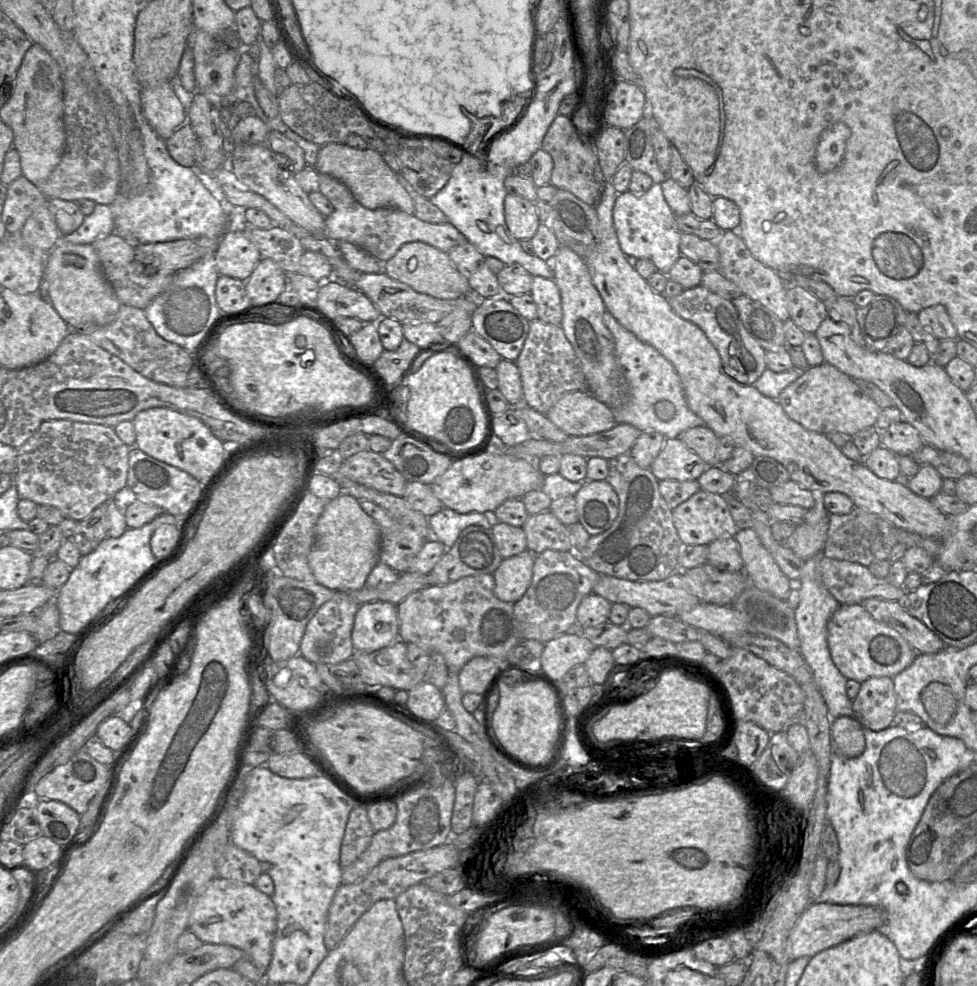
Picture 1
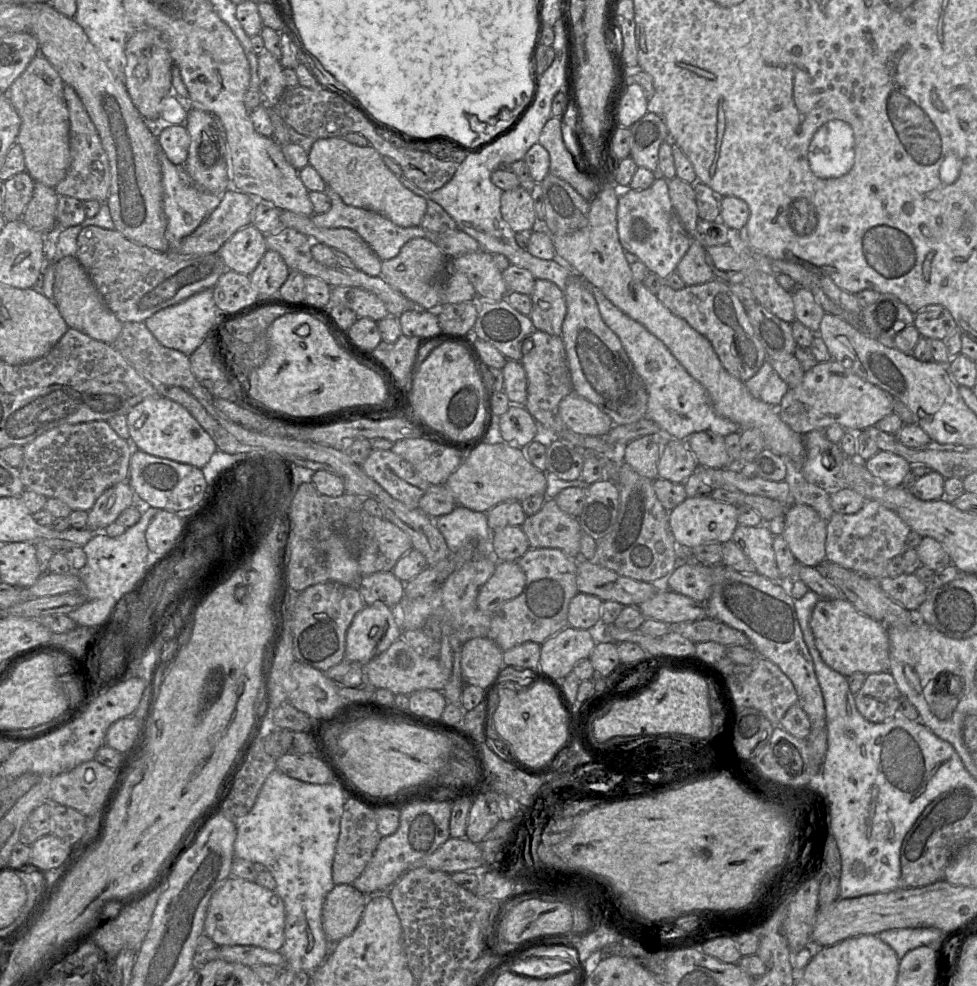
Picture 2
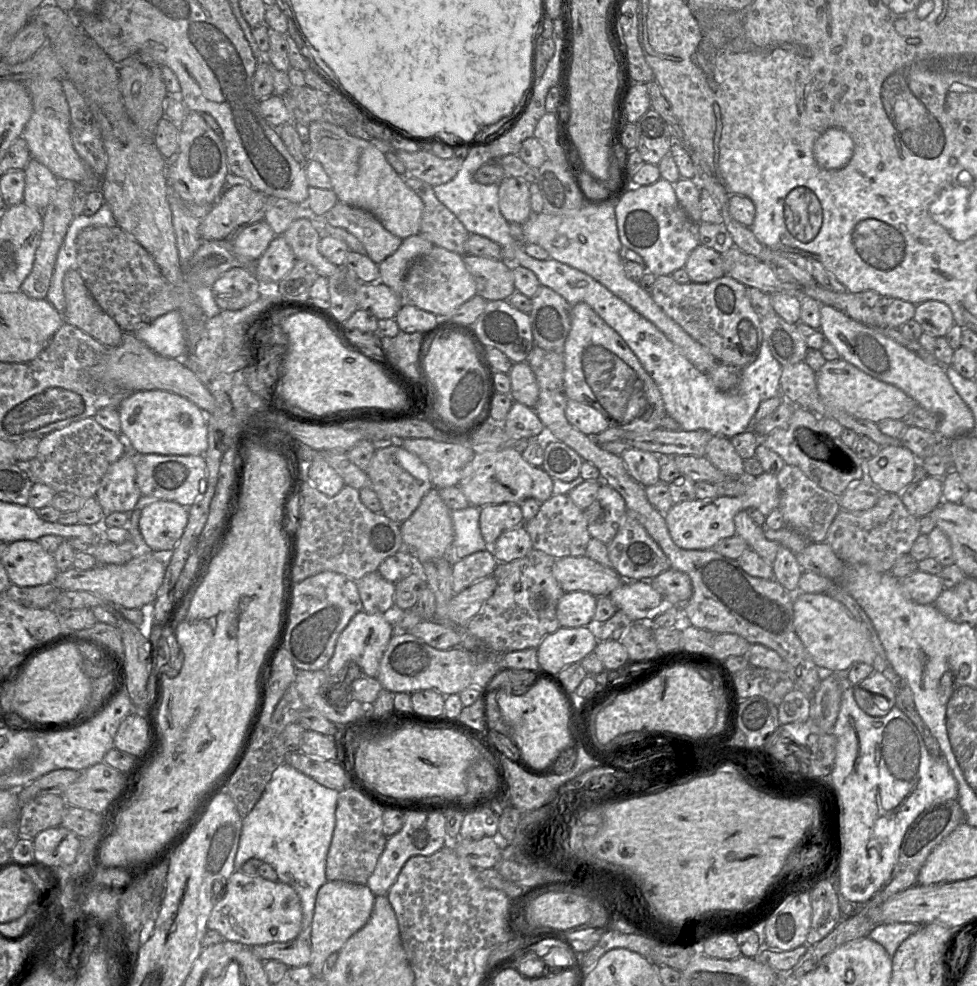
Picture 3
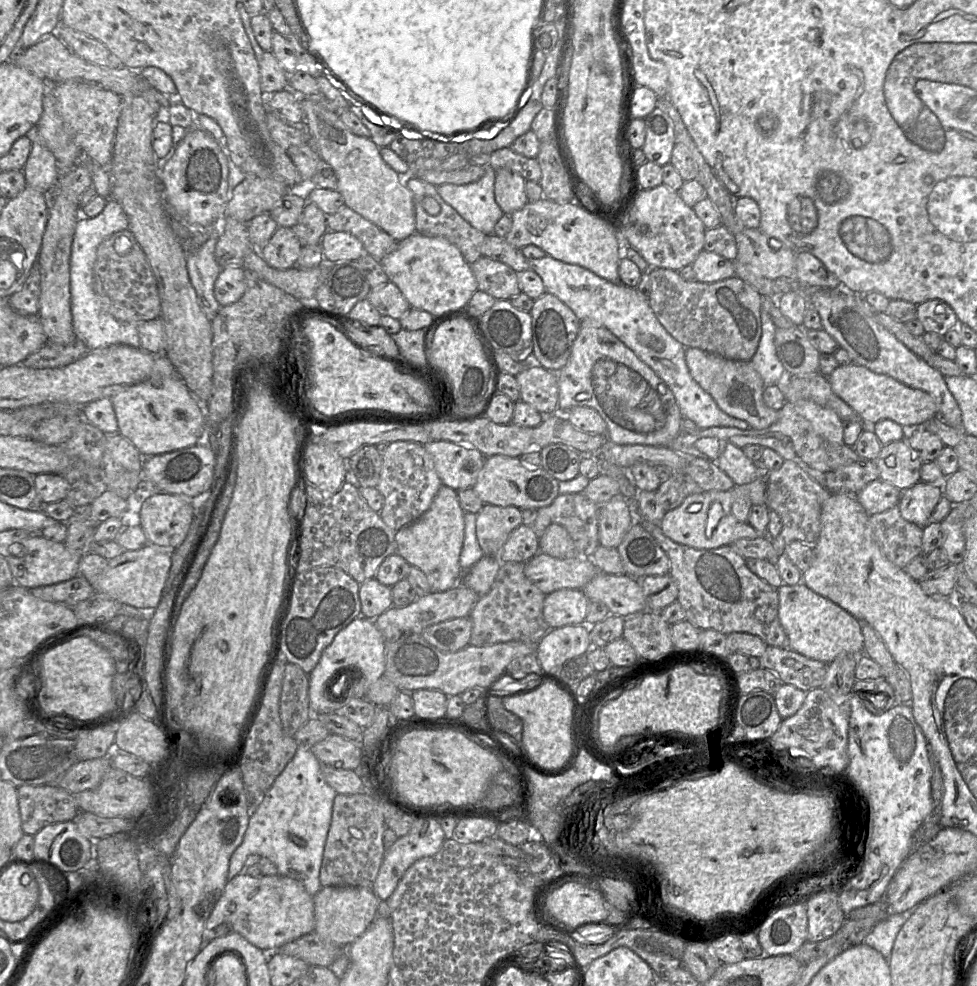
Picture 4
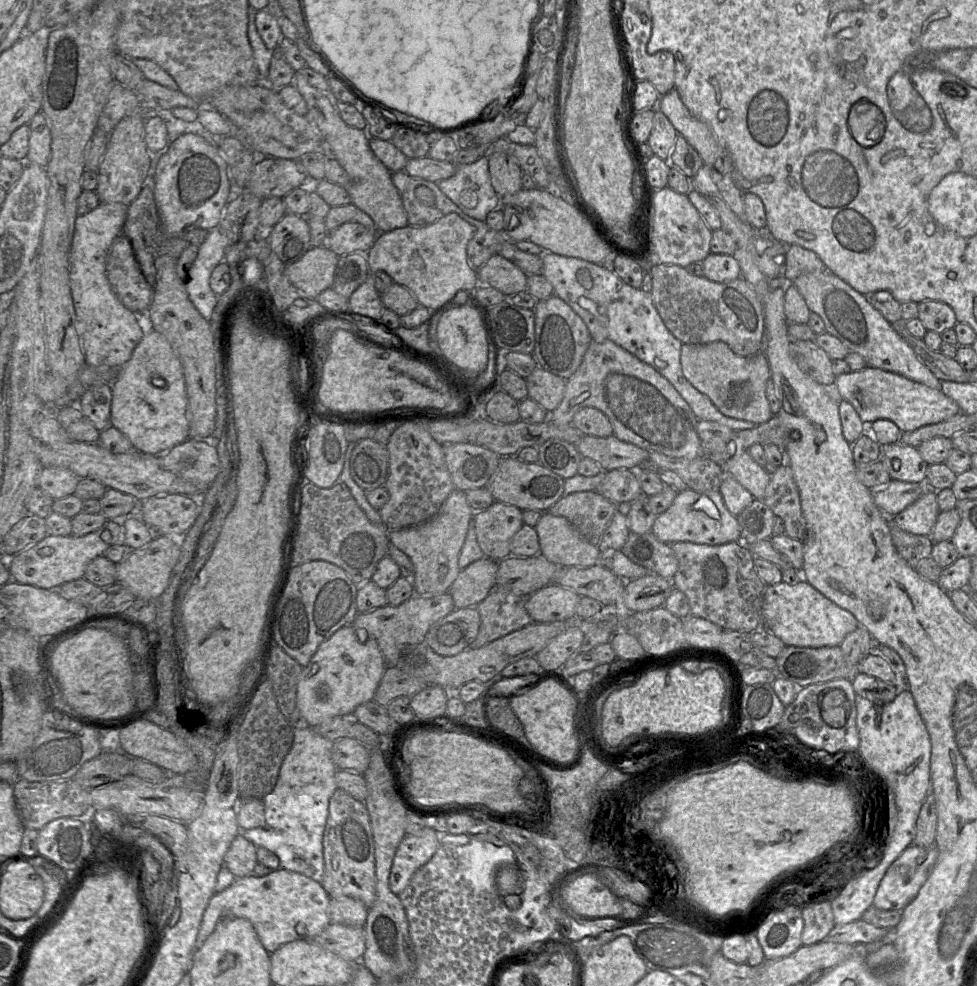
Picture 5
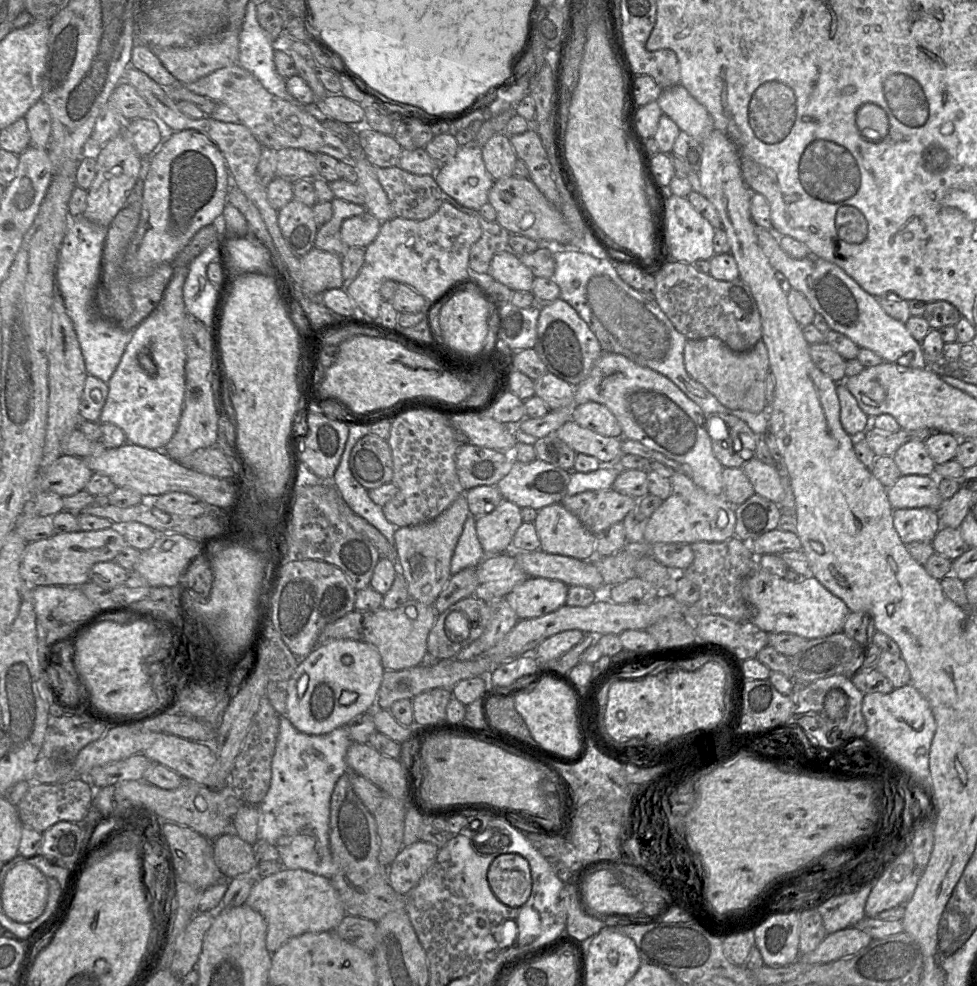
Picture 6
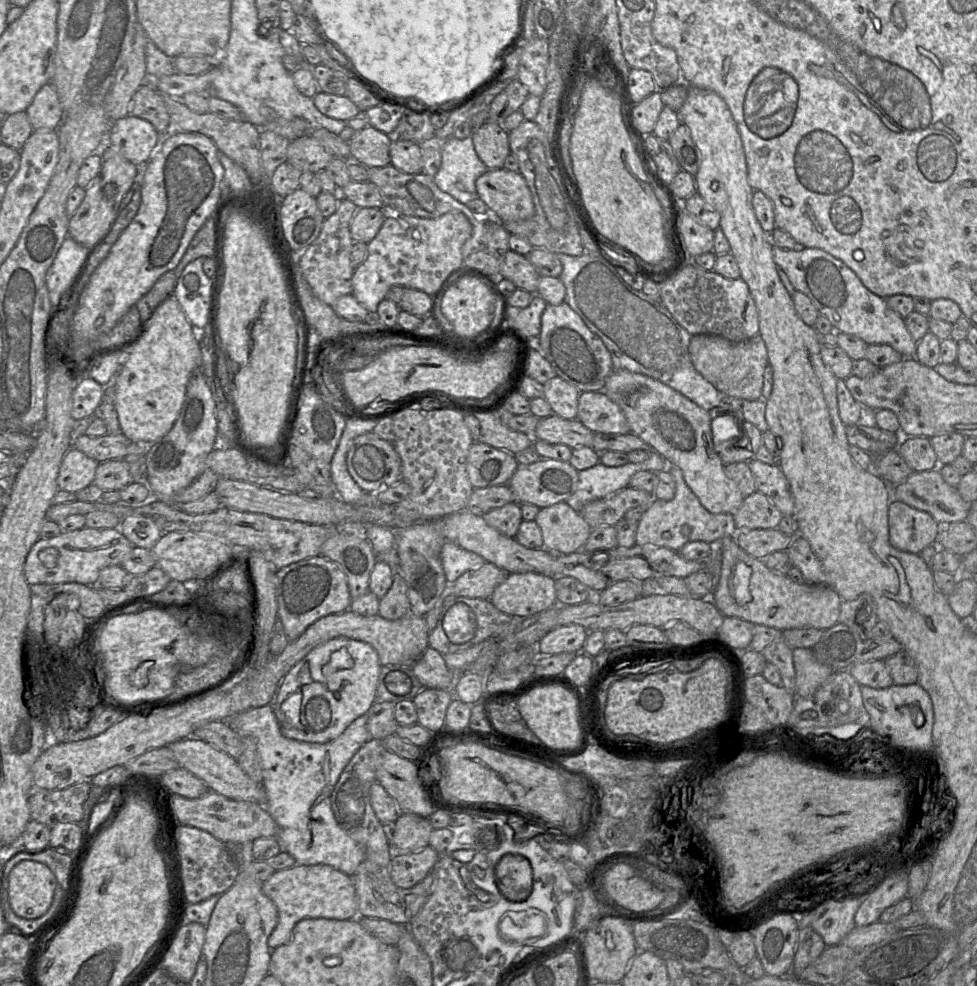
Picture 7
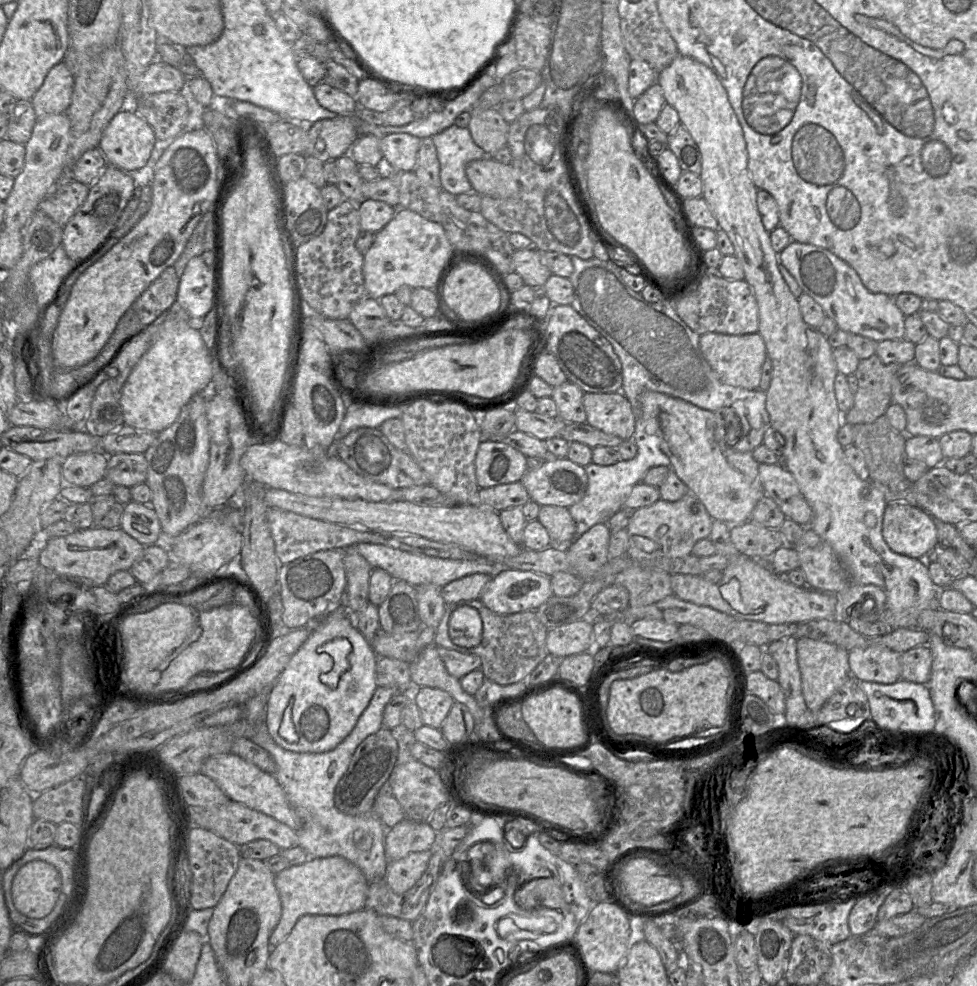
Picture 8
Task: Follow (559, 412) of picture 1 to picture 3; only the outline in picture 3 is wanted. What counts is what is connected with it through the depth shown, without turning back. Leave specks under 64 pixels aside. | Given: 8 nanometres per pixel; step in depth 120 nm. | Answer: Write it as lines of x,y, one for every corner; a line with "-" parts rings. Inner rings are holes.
567,399
565,415
575,429
588,436
595,436
609,427
597,409
574,400

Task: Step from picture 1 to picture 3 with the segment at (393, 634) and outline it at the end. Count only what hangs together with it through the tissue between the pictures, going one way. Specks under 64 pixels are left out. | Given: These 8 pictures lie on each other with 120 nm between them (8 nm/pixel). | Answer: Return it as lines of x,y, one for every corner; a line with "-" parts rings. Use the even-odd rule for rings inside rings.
364,610
357,612
339,635
333,656
326,670
330,676
340,676
349,664
355,664
359,672
377,678
381,658
395,633
392,615
369,614

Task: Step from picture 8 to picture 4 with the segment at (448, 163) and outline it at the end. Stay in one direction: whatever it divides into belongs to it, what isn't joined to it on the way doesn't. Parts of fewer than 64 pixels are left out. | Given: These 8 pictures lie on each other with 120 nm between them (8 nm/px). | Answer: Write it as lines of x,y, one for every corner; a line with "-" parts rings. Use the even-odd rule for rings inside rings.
485,165
485,174
469,184
441,184
437,190
471,226
484,234
494,234
498,220
504,215
495,199
495,169

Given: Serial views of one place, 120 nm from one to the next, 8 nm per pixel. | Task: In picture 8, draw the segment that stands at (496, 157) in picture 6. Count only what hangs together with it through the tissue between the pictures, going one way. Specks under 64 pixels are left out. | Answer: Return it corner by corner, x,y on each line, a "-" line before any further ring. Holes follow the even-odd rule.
498,108
470,112
468,129
471,137
487,155
495,154
507,144
509,123
500,115

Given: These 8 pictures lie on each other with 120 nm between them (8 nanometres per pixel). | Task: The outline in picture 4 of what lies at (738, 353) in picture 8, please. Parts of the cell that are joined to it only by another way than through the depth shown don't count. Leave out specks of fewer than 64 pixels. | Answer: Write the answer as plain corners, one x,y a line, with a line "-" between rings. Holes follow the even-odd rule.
686,348
685,360
693,379
708,392
726,414
746,421
750,428
763,430
778,420
778,411
768,407
763,399
765,384
750,361
730,360
699,348

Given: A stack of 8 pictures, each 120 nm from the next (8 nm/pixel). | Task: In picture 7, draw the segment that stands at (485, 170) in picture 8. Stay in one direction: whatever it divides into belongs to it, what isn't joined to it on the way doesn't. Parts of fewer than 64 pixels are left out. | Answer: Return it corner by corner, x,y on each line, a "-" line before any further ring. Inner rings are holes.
489,169
476,180
478,197
501,222
529,219
535,206
531,191
520,172

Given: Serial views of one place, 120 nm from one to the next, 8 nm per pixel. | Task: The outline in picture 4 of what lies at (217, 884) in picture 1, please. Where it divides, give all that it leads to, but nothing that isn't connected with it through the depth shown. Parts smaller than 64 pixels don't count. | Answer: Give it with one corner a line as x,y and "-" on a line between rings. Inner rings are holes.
240,873
227,881
205,923
205,929
211,930
221,923
229,924
231,931
241,934
266,953
272,953
281,946
314,932
314,898
294,878
279,874
255,878

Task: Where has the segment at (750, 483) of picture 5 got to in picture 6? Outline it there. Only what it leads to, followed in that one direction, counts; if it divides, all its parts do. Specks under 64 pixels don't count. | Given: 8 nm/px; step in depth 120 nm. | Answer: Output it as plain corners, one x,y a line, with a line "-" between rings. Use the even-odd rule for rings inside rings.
753,457
746,462
742,469
749,478
755,494
762,496
776,504
783,499
783,474
779,468
769,466

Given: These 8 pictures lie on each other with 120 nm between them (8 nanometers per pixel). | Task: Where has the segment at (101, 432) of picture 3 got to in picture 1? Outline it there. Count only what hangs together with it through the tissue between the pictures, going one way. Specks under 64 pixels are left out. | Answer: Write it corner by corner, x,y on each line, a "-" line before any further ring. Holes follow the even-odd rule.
66,419
47,420
16,451
16,486
20,499
58,508
65,518
84,520
95,508
112,500
127,485
130,447
116,434
114,427

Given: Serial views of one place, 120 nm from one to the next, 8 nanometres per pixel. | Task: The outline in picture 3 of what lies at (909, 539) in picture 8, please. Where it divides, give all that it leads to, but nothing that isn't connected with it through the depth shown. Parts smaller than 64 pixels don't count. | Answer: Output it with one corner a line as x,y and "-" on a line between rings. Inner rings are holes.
925,476
915,479
900,497
908,512
920,519
934,510
943,500
943,478

